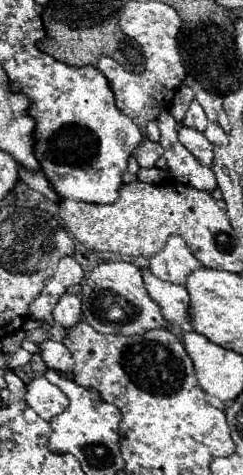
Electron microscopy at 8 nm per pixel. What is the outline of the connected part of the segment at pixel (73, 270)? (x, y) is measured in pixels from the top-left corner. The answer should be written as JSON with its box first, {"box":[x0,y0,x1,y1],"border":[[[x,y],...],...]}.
{"box":[54,255,84,287],"border":[[[64,255],[58,261],[56,269],[54,269],[54,279],[64,283],[64,287],[72,287],[72,285],[82,283],[84,271],[82,271],[82,267],[76,263],[76,259],[72,255]]]}

